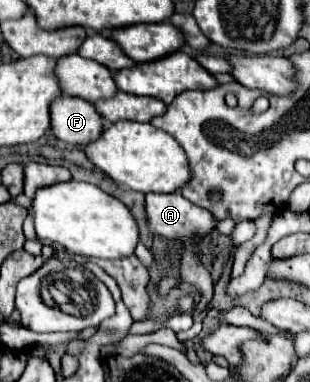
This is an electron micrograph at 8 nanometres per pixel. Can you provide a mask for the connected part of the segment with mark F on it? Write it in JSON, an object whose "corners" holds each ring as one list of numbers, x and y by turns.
{"corners":[[63,96,51,104,51,130,65,144,85,146,101,136,103,118,91,102]]}

